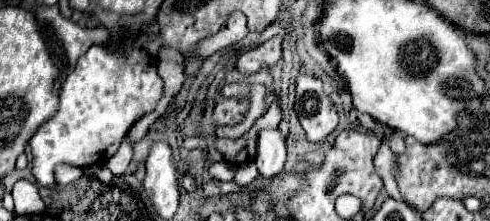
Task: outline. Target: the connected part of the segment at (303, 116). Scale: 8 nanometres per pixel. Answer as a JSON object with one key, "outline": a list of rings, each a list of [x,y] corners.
{"outline":[[[300,75],[296,79],[294,111],[310,143],[324,141],[338,125],[338,113],[334,103],[324,93],[322,81],[312,75]]]}

